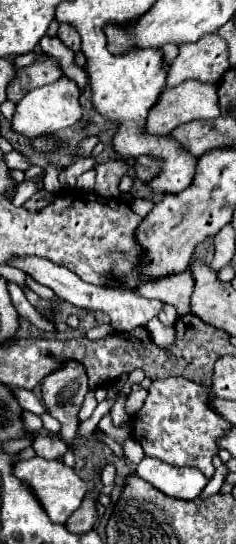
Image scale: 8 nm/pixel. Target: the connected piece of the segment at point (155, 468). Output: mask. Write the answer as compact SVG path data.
M148 456L136 466L136 474L166 496L180 500L198 498L208 482L208 478L198 468L172 468L170 464Z

